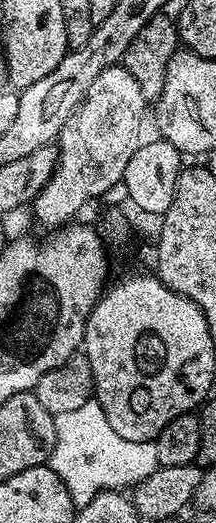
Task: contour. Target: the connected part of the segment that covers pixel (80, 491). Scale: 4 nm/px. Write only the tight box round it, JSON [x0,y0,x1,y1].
[50,399,161,506]

